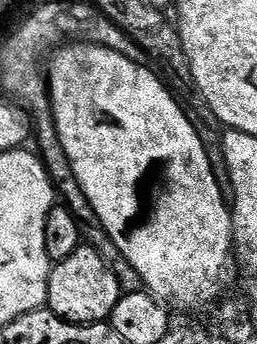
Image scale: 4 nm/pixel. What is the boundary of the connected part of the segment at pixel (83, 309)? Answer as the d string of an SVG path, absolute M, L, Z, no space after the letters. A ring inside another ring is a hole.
M82 245L61 262L54 262L49 273L48 310L69 323L104 323L121 300L123 288L109 263L93 247Z

